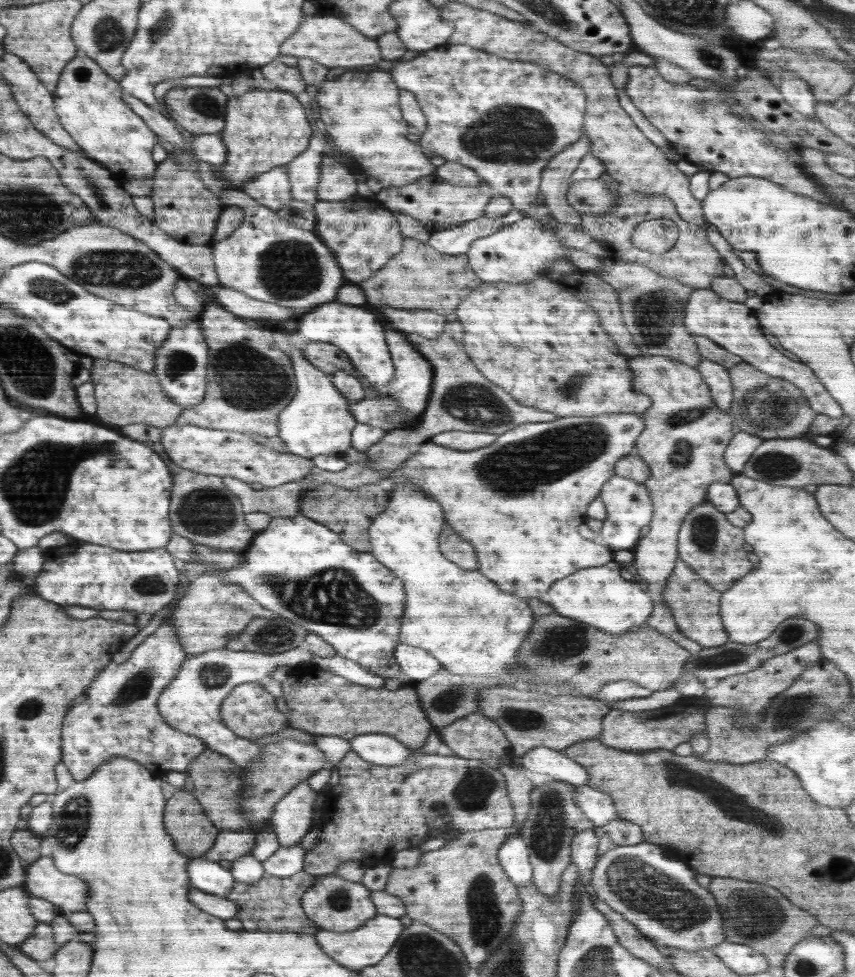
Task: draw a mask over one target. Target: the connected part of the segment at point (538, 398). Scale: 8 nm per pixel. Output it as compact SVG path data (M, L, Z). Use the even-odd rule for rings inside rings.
M544 275L536 276L531 282L522 284L507 284L506 282L482 283L466 298L454 312L456 321L459 321L464 328L463 346L470 360L474 362L476 368L484 378L488 378L496 386L506 390L514 401L526 407L537 409L540 413L544 412L545 417L552 413L557 417L586 416L591 417L600 414L644 414L652 406L652 400L638 392L634 388L634 374L628 366L630 357L622 354L600 327L598 316L588 304L575 298L572 293L563 290L555 281L549 280Z

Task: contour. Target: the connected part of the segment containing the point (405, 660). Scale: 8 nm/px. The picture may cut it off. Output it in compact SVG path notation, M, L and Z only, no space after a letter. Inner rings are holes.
M402 643L394 650L394 661L413 683L434 676L442 668L438 659L426 650Z

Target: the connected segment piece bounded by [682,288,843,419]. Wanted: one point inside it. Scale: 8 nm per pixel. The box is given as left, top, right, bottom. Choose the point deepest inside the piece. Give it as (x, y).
(731, 325)

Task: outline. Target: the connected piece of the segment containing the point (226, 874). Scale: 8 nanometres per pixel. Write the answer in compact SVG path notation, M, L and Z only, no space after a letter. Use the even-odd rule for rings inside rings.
M192 857L186 866L186 873L194 889L222 898L232 891L237 882L232 877L230 870L222 867L218 862L210 862L206 858Z

